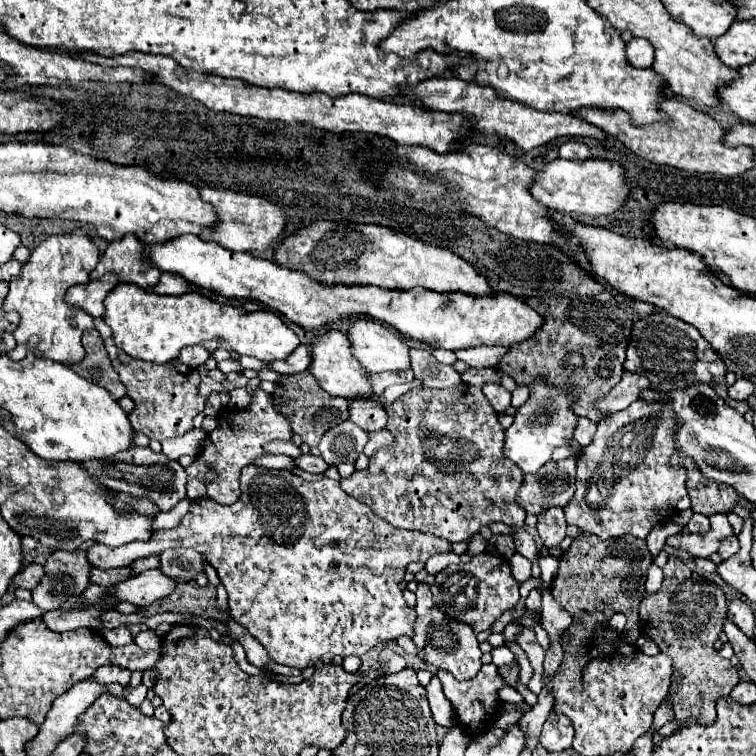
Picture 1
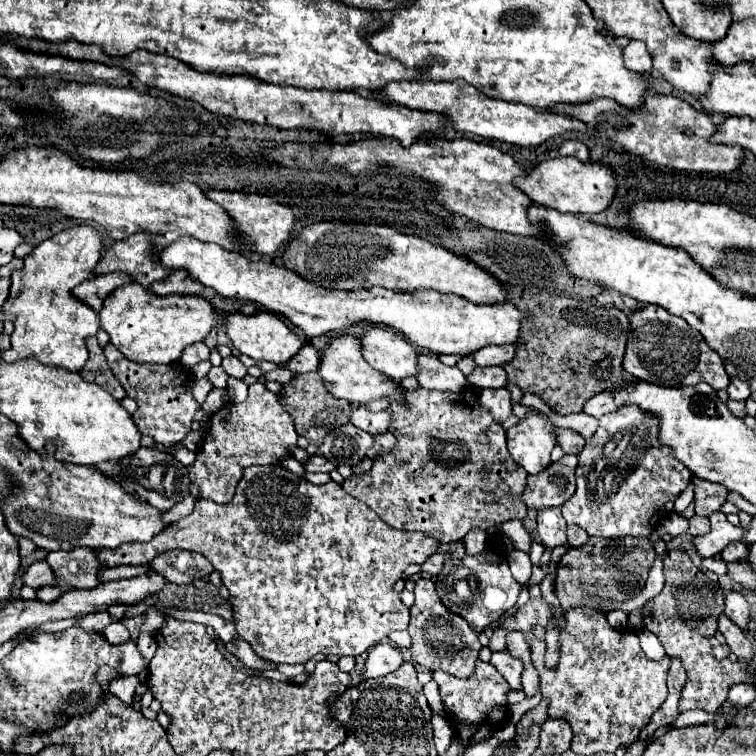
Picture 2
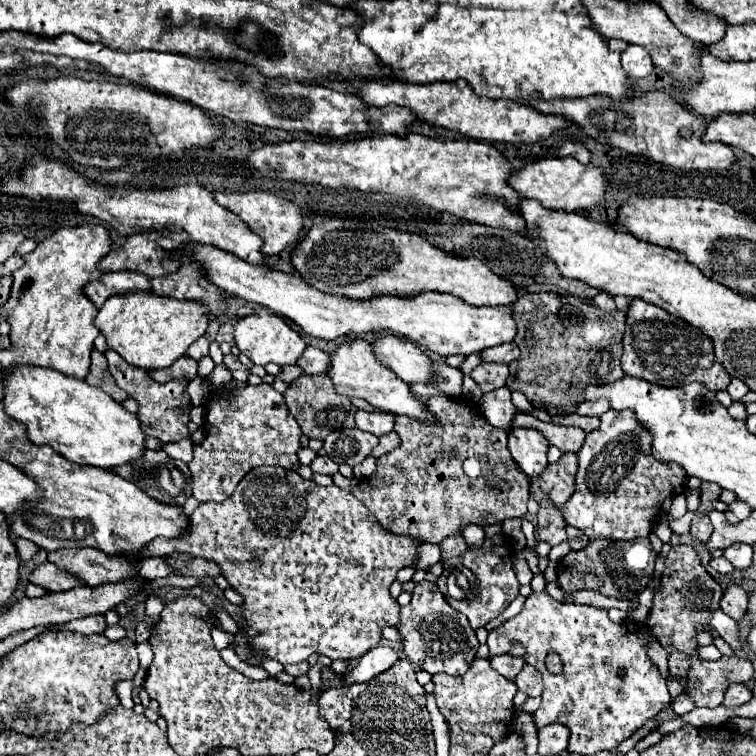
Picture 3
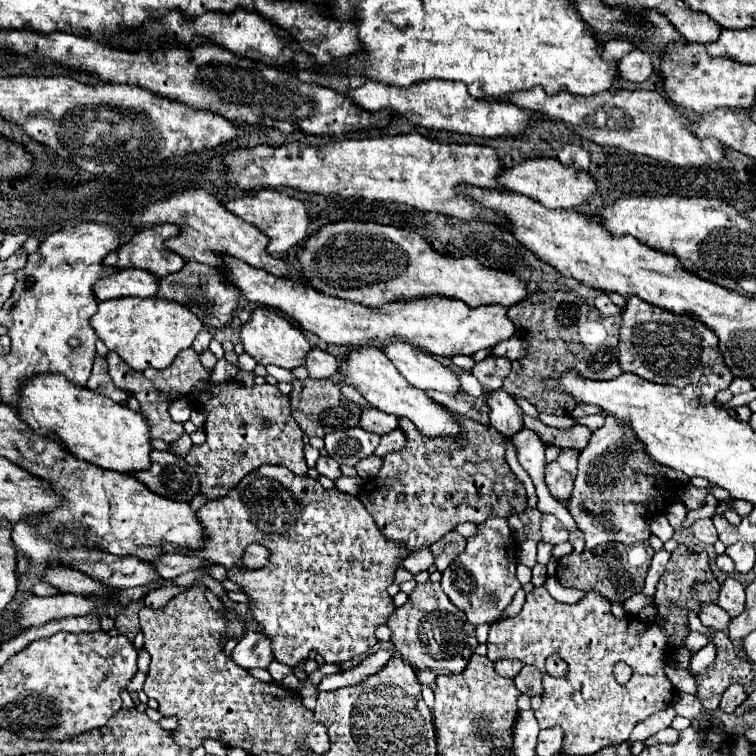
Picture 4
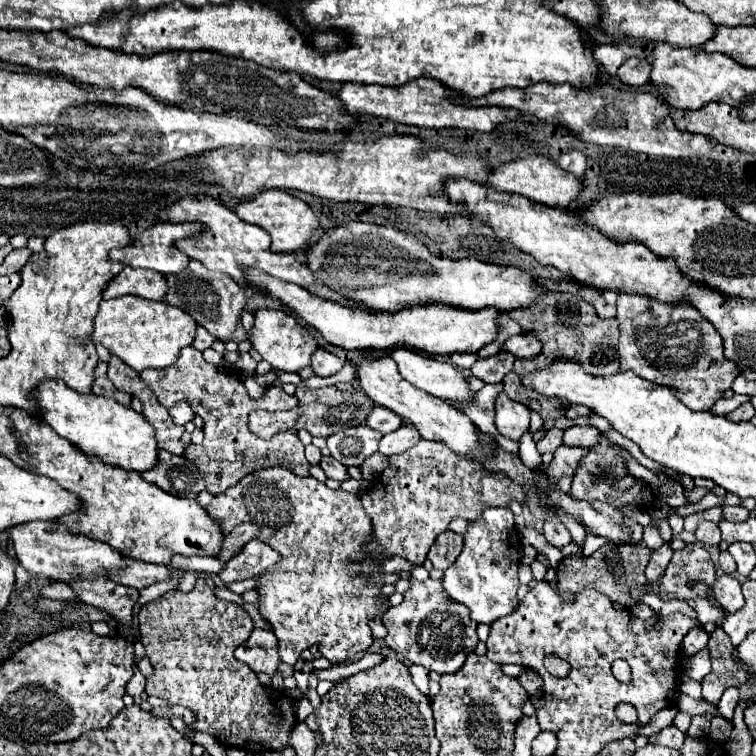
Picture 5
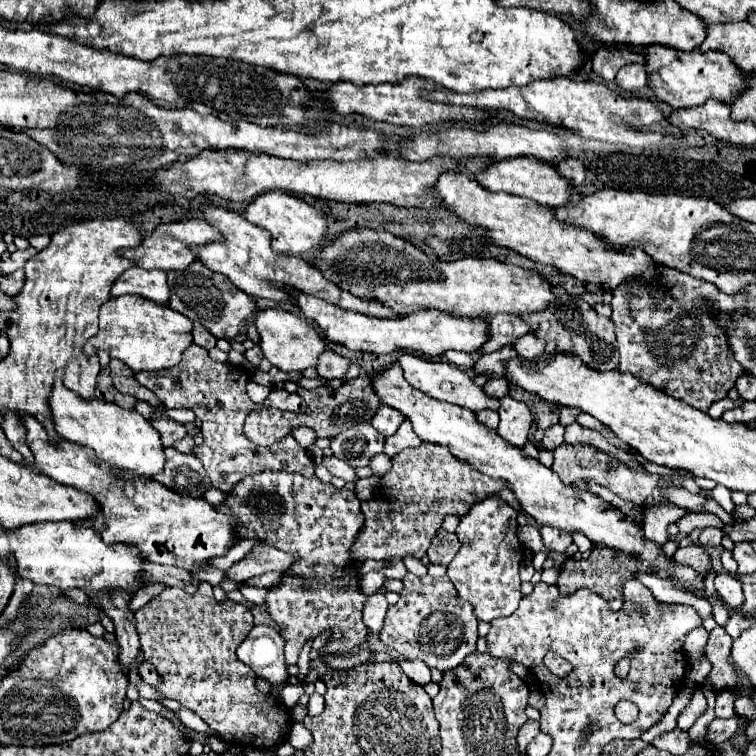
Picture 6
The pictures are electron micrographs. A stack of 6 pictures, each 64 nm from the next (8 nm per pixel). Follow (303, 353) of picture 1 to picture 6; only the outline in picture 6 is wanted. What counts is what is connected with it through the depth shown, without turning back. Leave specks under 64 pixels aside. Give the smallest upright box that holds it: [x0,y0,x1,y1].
[316,350,350,380]

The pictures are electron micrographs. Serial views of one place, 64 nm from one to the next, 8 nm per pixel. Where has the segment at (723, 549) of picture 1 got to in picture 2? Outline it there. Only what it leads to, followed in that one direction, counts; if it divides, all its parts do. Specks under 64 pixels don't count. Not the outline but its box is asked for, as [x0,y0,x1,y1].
[720,542,748,562]

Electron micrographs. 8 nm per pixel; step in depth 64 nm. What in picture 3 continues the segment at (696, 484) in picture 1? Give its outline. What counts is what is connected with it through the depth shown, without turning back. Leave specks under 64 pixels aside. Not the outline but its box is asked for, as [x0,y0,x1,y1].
[698,482,720,512]

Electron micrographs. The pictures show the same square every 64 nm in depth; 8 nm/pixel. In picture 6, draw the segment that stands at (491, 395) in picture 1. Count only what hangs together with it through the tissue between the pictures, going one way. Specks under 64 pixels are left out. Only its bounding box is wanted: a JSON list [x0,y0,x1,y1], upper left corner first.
[500,396,532,448]

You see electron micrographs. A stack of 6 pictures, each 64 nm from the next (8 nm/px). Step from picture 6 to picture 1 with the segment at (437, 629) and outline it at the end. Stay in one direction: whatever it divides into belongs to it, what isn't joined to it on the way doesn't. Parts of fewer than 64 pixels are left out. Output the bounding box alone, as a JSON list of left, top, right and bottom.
[414,582,482,680]

